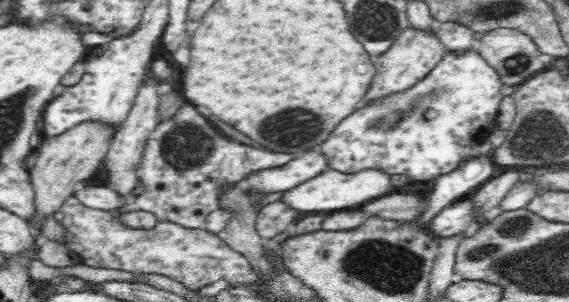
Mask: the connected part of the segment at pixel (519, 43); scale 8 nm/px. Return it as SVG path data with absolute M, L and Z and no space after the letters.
M499 28L491 29L476 43L476 50L483 60L498 72L501 80L507 86L519 85L533 77L536 73L546 70L551 56L543 54L537 48L533 38L521 33L517 29Z

